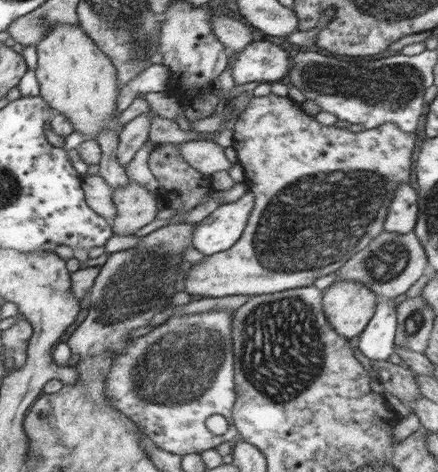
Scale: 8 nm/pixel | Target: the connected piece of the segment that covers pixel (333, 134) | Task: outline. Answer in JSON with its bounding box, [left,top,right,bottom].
[184,93,414,298]

